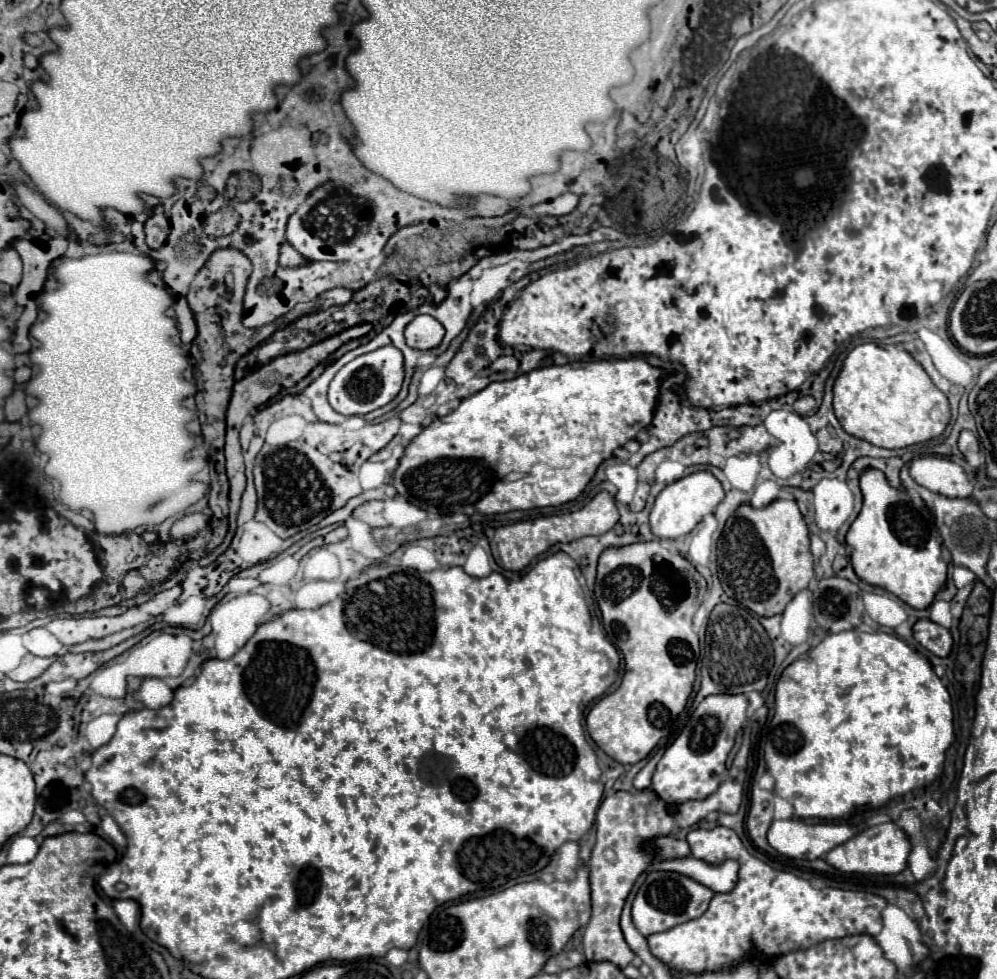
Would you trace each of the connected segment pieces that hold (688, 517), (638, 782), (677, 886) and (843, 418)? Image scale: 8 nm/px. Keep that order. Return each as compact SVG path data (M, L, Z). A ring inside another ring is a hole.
M695 472L689 474L669 486L665 486L659 496L655 498L655 504L651 508L651 532L657 538L681 538L687 536L705 514L715 512L717 504L723 500L723 488L721 484L709 474L709 472Z
M655 754L655 756L649 758L649 762L645 764L645 768L635 776L635 786L639 786L639 788L649 788L651 786L651 776L655 772L657 762L659 762L659 754Z
M651 872L633 900L633 924L643 936L665 932L677 924L699 918L709 908L713 896L713 890L695 882L689 876L677 872Z
M861 344L849 352L833 386L833 408L843 430L879 448L899 450L945 432L951 406L923 366L899 346Z

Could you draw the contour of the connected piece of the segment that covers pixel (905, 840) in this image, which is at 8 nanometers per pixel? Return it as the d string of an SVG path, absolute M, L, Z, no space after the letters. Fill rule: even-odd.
M885 822L871 828L865 828L845 844L839 844L827 854L827 862L841 872L859 872L859 874L899 874L907 866L907 856L911 852L909 836L895 824Z

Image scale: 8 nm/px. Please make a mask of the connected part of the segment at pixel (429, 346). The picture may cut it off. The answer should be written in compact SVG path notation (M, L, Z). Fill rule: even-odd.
M415 316L405 328L405 338L415 350L433 350L443 340L443 324L433 316Z

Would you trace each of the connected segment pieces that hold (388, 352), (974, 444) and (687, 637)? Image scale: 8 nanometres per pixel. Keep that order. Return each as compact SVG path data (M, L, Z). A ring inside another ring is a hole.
M383 346L375 352L357 356L349 364L345 364L333 382L329 384L329 404L343 416L363 416L385 404L389 404L403 386L405 368L403 368L403 352L395 346Z
M963 430L961 436L959 436L959 450L961 452L967 452L967 450L973 450L973 452L979 452L979 440L973 432L969 430Z
M653 540L653 542L637 542L637 544L631 544L631 546L623 546L623 548L607 548L601 558L599 558L599 566L597 566L597 584L595 584L595 598L599 602L599 608L601 608L601 614L603 614L603 626L605 626L605 632L611 638L615 638L615 646L623 652L625 656L625 676L623 676L623 682L621 686L609 694L609 696L603 696L593 708L591 712L587 714L587 730L593 738L593 742L607 754L611 756L613 760L617 760L619 764L637 764L641 762L643 758L647 758L651 754L651 750L665 738L669 736L671 732L671 726L673 722L679 718L679 714L685 710L687 702L689 702L689 696L693 692L693 682L695 682L695 668L697 668L697 658L699 658L699 636L697 632L693 630L693 614L697 612L699 608L699 596L705 592L707 584L705 584L705 578L693 568L691 562L687 562L685 558L681 556L673 556L669 554L667 550L663 550L663 546Z

